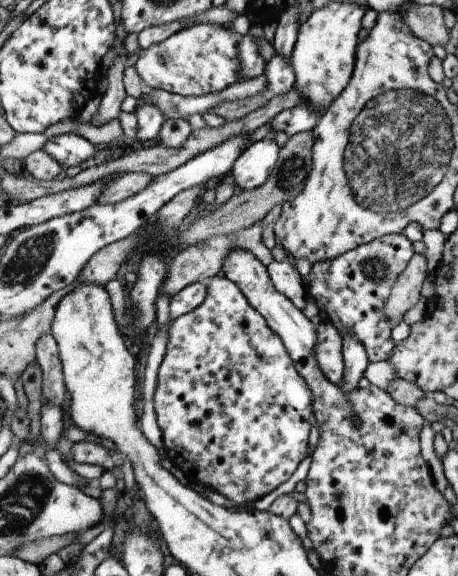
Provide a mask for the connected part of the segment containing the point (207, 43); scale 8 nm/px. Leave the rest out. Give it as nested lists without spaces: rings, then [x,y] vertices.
[[[202,23],[141,51],[135,64],[146,89],[163,89],[184,97],[202,97],[222,92],[238,84],[244,76],[240,72],[240,42],[243,36],[231,32],[226,25]]]

